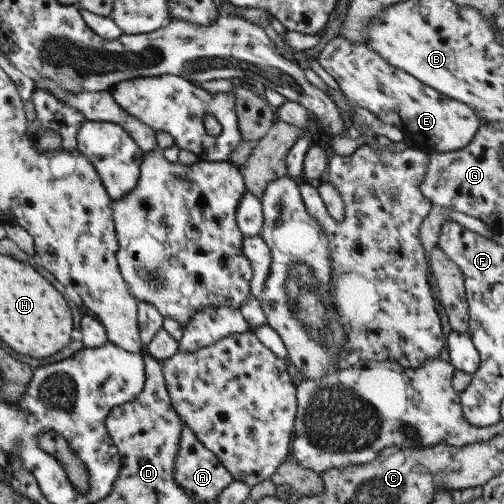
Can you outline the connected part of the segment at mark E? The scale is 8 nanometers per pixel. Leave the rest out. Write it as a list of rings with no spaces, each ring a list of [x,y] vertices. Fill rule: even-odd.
[[[338,36],[321,51],[318,63],[334,77],[348,99],[366,108],[384,123],[400,128],[416,142],[418,150],[428,155],[457,151],[468,146],[482,126],[468,104],[458,102],[423,84],[412,74],[388,64],[366,45],[354,45]]]

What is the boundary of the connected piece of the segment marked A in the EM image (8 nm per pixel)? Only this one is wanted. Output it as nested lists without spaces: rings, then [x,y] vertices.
[[[182,421],[182,438],[178,444],[178,454],[176,454],[175,463],[175,480],[181,484],[181,488],[185,490],[191,498],[195,498],[197,502],[211,502],[217,500],[217,497],[222,493],[222,490],[228,484],[234,482],[230,472],[223,468],[223,465],[218,461],[218,456],[206,446],[199,442],[196,435]]]

